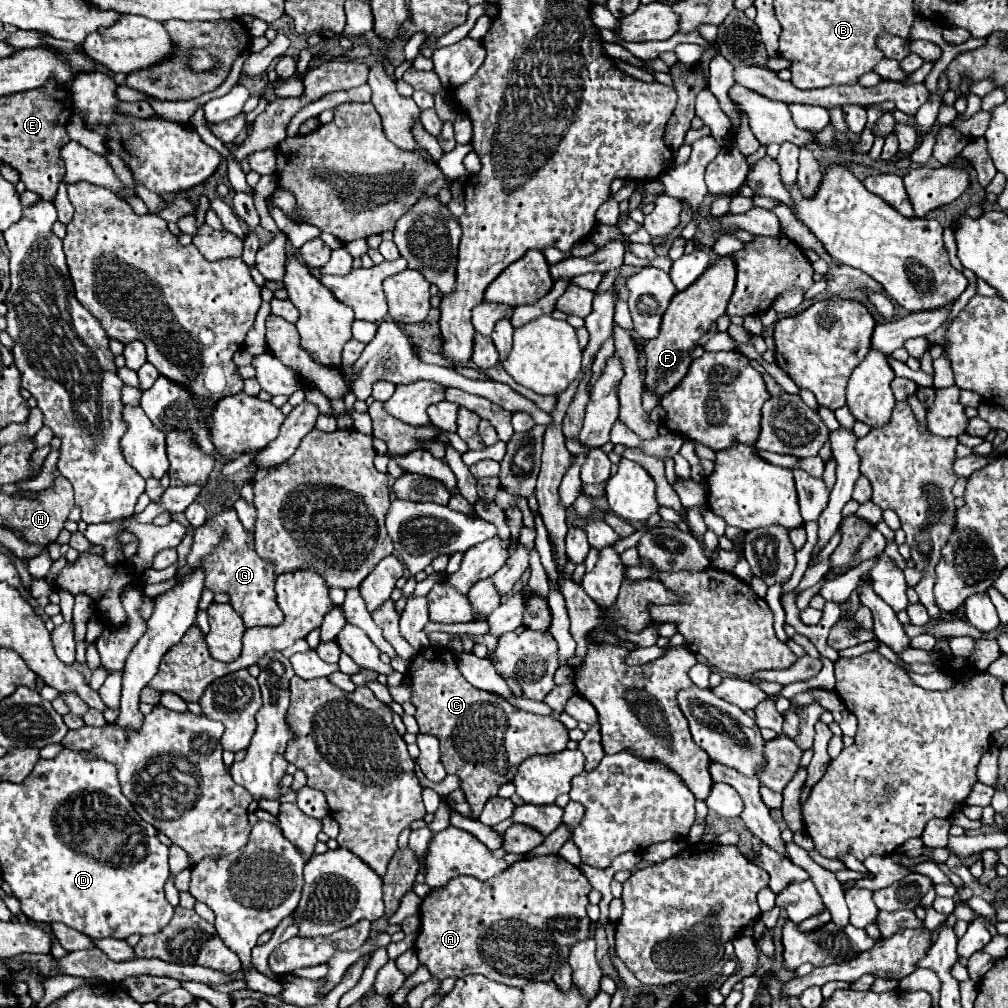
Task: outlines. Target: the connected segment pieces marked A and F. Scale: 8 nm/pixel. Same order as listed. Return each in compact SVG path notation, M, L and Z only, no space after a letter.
M544 855L544 857L534 857L534 859L522 859L522 861L514 863L512 867L508 867L506 871L502 871L500 875L486 879L486 881L474 879L474 877L456 877L456 879L452 879L452 883L448 883L448 887L440 887L440 891L432 891L422 901L422 907L420 907L422 933L416 941L416 955L418 955L420 963L426 963L432 977L438 977L440 981L446 979L446 977L464 977L468 973L480 973L480 975L484 975L484 977L488 977L496 983L504 983L504 985L512 985L512 987L526 987L528 981L552 981L552 975L558 971L558 967L568 963L572 945L578 943L578 941L586 941L590 937L590 917L586 913L590 891L592 891L592 885L586 879L586 875L576 865L568 863L560 855Z
M718 259L712 267L708 267L708 271L704 275L700 275L700 279L696 283L692 283L692 287L688 291L680 291L672 297L664 317L662 317L662 325L660 331L654 339L648 339L644 343L644 357L646 357L646 365L644 365L644 389L664 397L670 391L674 391L678 387L678 383L684 379L684 375L688 373L688 367L692 363L692 351L698 345L698 339L708 333L710 325L726 313L726 305L730 295L734 293L734 281L736 281L736 267L732 263L732 259Z

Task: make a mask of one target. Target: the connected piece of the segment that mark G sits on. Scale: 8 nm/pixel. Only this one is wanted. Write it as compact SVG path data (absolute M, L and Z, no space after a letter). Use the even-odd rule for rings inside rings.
M234 509L214 515L204 527L196 529L192 551L188 555L188 565L182 569L180 575L184 575L184 571L188 571L188 567L194 567L196 563L200 563L200 559L204 559L204 555L212 555L212 563L208 563L206 587L216 593L228 591L230 605L238 611L238 615L242 617L246 627L254 627L254 625L272 627L272 625L280 625L284 621L284 615L276 603L276 593L274 593L276 573L272 571L272 567L268 567L268 563L264 563L264 559L260 559L256 555L254 539L248 531L244 531ZM222 533L226 533L226 539L222 543L218 543Z

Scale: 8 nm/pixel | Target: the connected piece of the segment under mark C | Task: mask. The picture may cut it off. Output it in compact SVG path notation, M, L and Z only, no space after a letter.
M428 647L420 651L410 661L408 677L412 681L412 703L418 709L416 721L418 721L420 733L430 733L438 737L442 765L448 773L454 773L462 779L462 791L466 793L466 799L474 811L474 817L478 817L480 811L484 809L484 803L498 793L500 785L514 779L516 769L524 759L528 759L534 753L558 753L566 749L566 743L570 741L568 729L554 715L542 717L542 715L518 711L502 697L472 687L458 671L456 655L446 647Z

